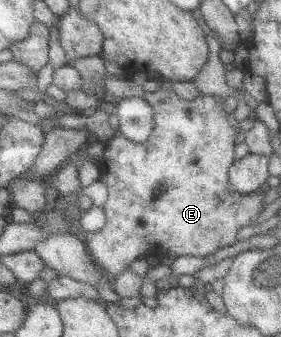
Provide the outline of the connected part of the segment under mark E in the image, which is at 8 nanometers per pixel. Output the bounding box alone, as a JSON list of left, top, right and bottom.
[87,71,265,277]

